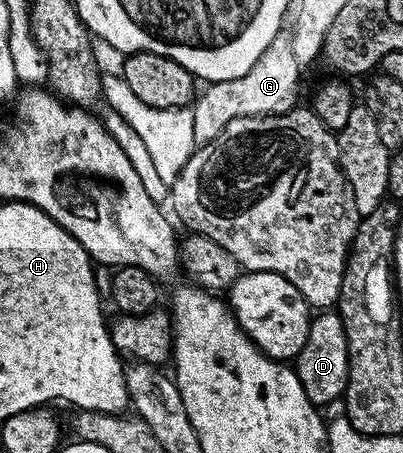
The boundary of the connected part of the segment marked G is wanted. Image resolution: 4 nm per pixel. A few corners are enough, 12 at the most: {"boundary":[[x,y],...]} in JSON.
{"boundary":[[282,30],[243,78],[194,99],[195,142],[235,118],[298,107],[303,65]]}

